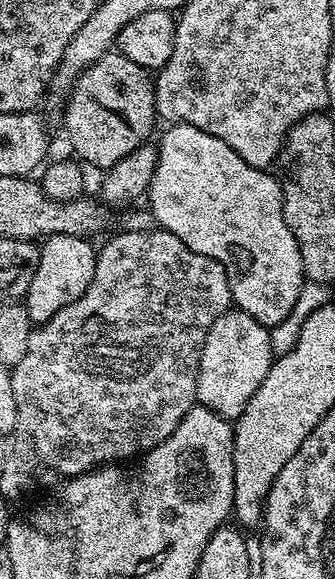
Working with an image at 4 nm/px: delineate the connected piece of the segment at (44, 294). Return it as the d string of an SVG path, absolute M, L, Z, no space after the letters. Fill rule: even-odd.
M53 234L40 243L39 268L35 268L31 288L23 299L23 305L29 310L33 324L51 320L51 316L67 308L67 304L75 304L75 300L79 300L83 292L87 292L95 276L97 263L97 250L89 242L92 241L85 236L76 238L70 234Z

